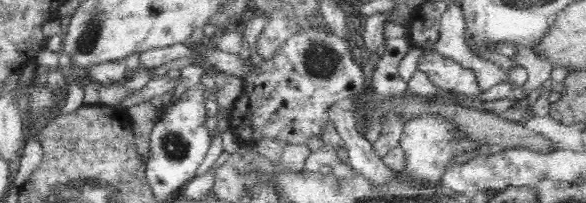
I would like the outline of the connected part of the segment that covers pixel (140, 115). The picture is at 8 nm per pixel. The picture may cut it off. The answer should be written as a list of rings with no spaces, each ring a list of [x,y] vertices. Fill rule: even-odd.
[[[151,101],[126,108],[129,114],[130,125],[135,135],[137,152],[147,160],[149,154],[150,138],[154,124],[158,121],[159,109]]]

